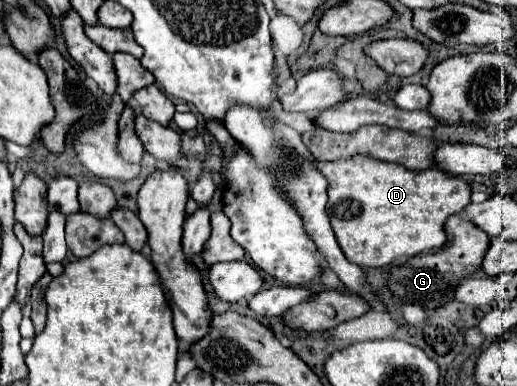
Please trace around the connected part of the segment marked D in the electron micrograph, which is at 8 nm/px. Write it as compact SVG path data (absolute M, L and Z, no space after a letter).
M277 100L267 109L261 109L259 113L268 122L273 130L275 128L283 138L283 143L293 149L304 159L315 165L315 168L325 176L327 180L327 214L331 218L333 232L337 236L337 242L345 254L345 258L357 266L385 266L391 264L399 256L415 256L421 252L429 252L435 248L445 246L447 236L443 232L443 224L451 214L461 212L471 202L471 188L461 178L451 178L437 168L423 170L423 172L411 172L399 164L389 164L381 160L369 160L367 156L353 156L351 160L337 160L337 162L319 162L310 154L302 142L302 138L291 127L280 122L275 112L282 109Z

